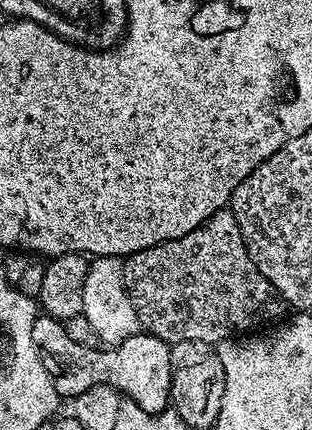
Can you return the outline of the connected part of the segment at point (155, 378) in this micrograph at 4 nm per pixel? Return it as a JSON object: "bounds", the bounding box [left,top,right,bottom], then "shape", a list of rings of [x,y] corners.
{"bounds":[32,316,172,414],"shape":[[[38,316],[32,324],[32,340],[39,352],[49,359],[46,371],[50,374],[59,399],[72,400],[93,386],[110,386],[127,399],[137,399],[138,405],[146,413],[158,414],[167,409],[172,377],[171,347],[156,335],[139,332],[116,348],[85,346],[76,344],[76,340],[68,337],[66,327],[59,319]]]}

